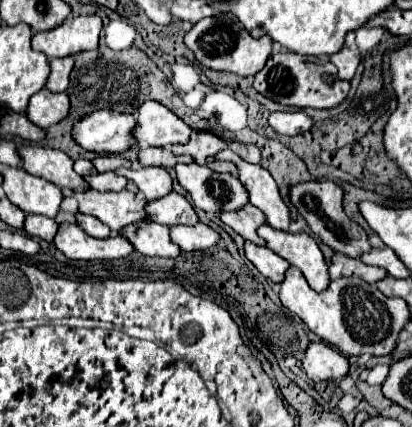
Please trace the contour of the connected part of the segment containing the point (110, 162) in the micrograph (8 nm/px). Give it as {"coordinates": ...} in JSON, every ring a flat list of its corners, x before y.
{"coordinates":[[99,155,95,161,95,169,99,173,105,173,105,171,117,171,119,167,131,167,131,163,119,155]]}

